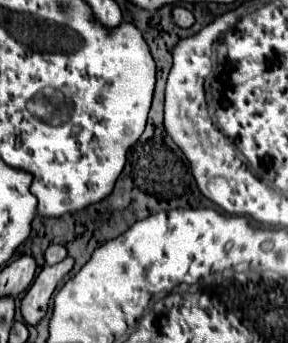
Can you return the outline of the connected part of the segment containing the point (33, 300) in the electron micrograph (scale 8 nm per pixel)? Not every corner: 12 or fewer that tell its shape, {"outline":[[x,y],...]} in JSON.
{"outline":[[66,257],[46,265],[20,305],[28,325],[46,315],[54,289],[72,271]]}

